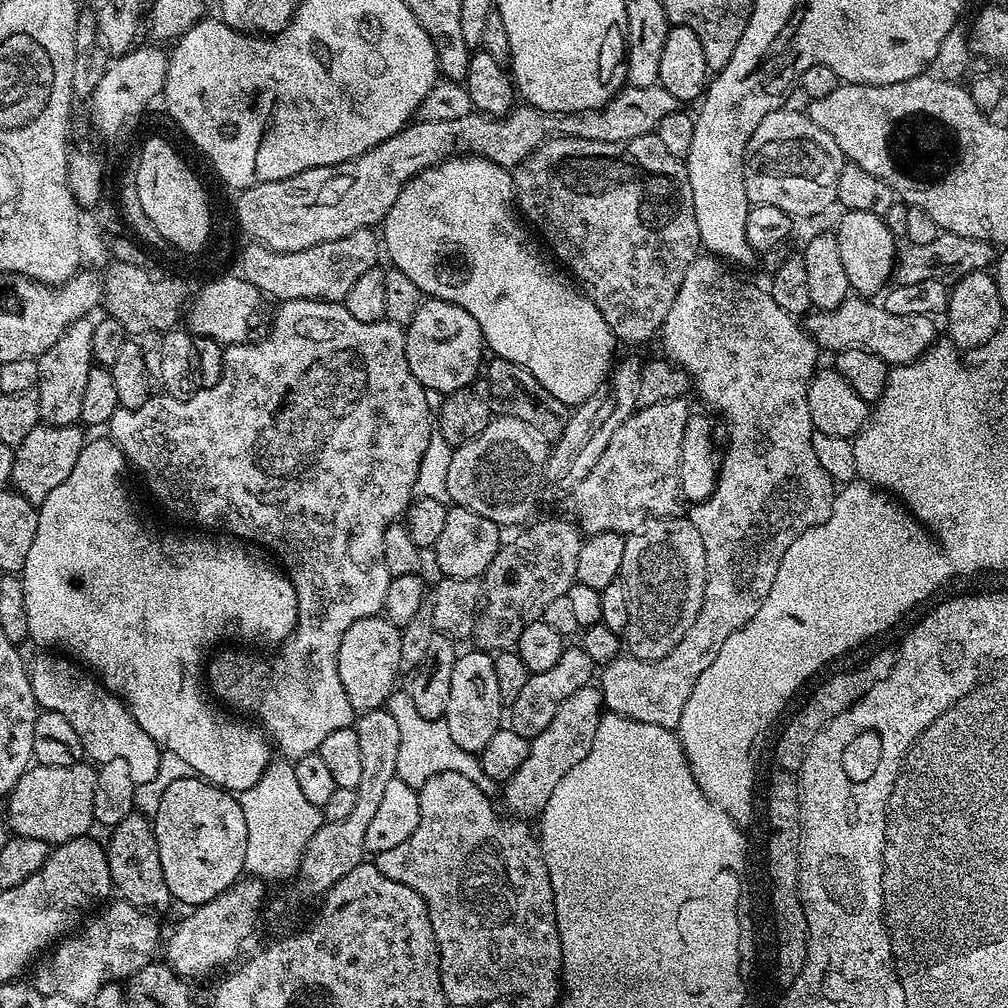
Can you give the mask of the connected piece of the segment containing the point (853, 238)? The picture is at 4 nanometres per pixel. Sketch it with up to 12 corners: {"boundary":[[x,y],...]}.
{"boundary":[[845,211],[834,228],[848,287],[883,293],[898,259],[882,216]]}

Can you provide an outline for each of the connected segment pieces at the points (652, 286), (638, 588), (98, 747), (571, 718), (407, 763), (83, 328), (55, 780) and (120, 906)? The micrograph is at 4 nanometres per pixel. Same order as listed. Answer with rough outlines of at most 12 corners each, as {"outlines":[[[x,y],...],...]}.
{"outlines":[[[557,134],[523,219],[617,341],[663,329],[702,252],[655,134]],[[649,518],[624,536],[620,579],[637,660],[686,638],[706,594],[691,519]],[[31,661],[37,705],[74,726],[83,755],[154,782],[160,745],[79,663]],[[570,694],[503,785],[529,818],[596,745],[604,695]],[[406,690],[385,708],[401,731],[397,779],[418,790],[454,772],[483,792],[496,782],[442,718],[423,718]],[[76,320],[40,357],[40,418],[70,426],[94,366],[96,320]],[[36,764],[6,797],[15,835],[50,846],[94,828],[96,768]],[[113,899],[35,965],[44,997],[83,1002],[153,959],[160,928]]]}

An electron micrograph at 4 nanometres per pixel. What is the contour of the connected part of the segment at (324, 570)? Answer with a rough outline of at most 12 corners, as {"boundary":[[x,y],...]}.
{"boundary":[[286,300],[106,431],[166,511],[273,552],[273,656],[206,684],[285,761],[358,713],[342,634],[434,435],[405,329]]}

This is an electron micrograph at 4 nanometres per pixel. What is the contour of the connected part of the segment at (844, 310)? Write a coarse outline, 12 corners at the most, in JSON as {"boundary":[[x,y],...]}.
{"boundary":[[864,298],[812,310],[802,327],[829,354],[865,348],[889,366],[938,339],[935,319]]}

